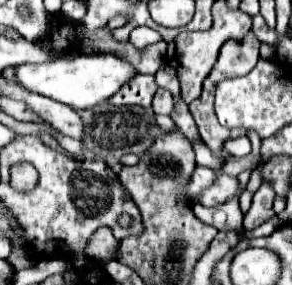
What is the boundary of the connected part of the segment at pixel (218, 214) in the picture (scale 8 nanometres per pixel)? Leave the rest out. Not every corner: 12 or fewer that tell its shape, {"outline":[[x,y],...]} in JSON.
{"outline":[[238,196],[222,206],[192,210],[220,232],[242,228]]}

